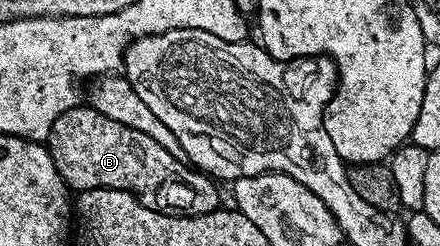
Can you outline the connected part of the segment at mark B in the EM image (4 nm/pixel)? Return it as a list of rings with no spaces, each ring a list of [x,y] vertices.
[[[78,103],[74,109],[63,111],[59,119],[55,119],[47,148],[59,175],[70,190],[122,189],[132,193],[147,208],[171,213],[174,217],[198,217],[222,208],[218,182],[208,173],[201,172],[181,157],[171,155],[171,151],[167,151],[167,147],[159,147],[151,135],[143,135],[143,131],[135,131],[135,127],[123,127],[123,123],[115,123],[115,119],[107,119],[107,115],[99,115],[99,111],[90,109],[88,104]]]

